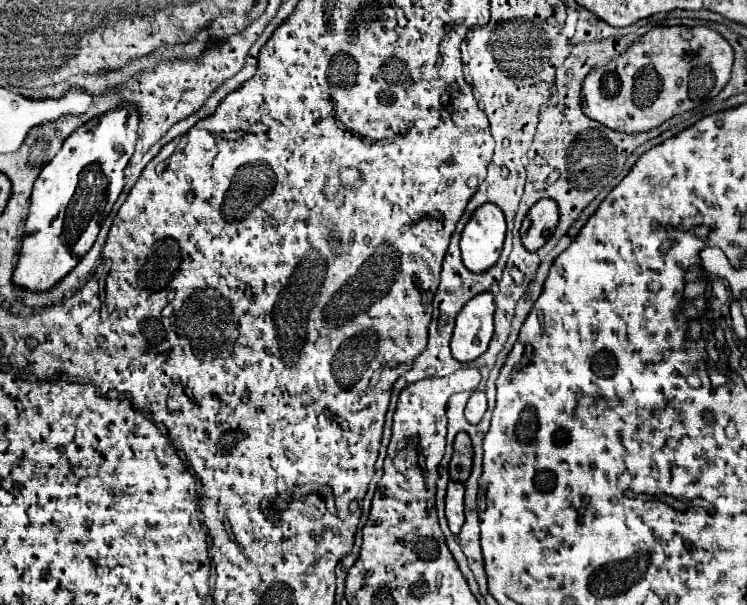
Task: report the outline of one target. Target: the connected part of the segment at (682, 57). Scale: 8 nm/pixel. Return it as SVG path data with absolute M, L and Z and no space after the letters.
M657 26L617 60L583 80L581 108L587 118L605 128L623 134L647 132L715 98L731 78L731 66L731 46L719 32L707 26Z

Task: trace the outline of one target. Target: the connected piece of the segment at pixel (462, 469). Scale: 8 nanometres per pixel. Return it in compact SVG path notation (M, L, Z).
M459 432L455 438L455 452L449 464L449 476L455 482L465 482L473 468L473 448L467 432Z

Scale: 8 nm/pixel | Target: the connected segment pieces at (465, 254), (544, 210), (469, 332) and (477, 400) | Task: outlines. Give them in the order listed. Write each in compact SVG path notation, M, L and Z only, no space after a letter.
M495 204L477 208L461 232L461 260L475 274L487 272L501 254L505 240L505 218Z
M539 200L537 204L533 204L521 224L521 242L525 250L539 250L545 244L545 240L553 236L557 220L559 212L553 200Z
M483 292L465 304L457 316L451 338L451 352L455 360L471 362L487 350L493 336L493 314L495 304L491 292Z
M473 392L469 402L467 402L467 408L465 408L465 416L471 424L479 424L483 414L487 410L487 398L483 392Z

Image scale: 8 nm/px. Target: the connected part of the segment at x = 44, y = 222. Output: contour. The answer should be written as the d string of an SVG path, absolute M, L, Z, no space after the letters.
M123 106L89 120L77 128L59 154L41 170L25 220L23 244L13 272L13 284L29 292L47 292L91 250L99 228L119 198L125 178L123 170L137 144L139 114Z

